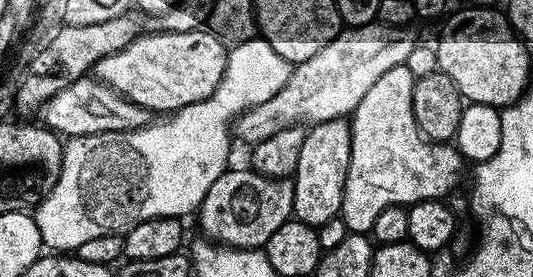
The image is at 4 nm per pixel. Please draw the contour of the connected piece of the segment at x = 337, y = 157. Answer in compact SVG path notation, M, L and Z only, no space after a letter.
M348 119L328 120L312 125L303 138L303 147L299 154L299 166L295 166L293 181L293 216L318 229L323 222L341 215L341 203L347 182L347 170L351 166L352 127Z

